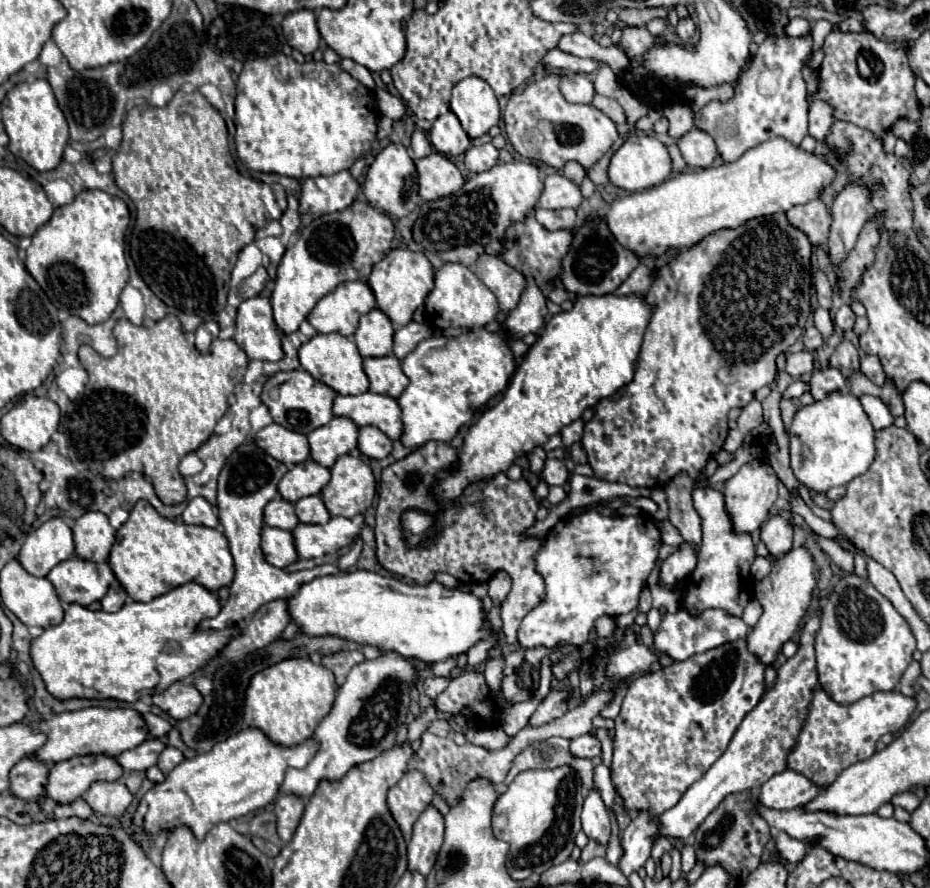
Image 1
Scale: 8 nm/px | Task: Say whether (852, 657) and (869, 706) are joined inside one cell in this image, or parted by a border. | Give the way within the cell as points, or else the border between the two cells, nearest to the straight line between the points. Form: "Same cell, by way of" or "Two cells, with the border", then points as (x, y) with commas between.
Two cells, with the border (818, 687), (822, 688), (832, 701), (840, 705), (853, 705), (856, 701), (869, 697), (878, 691), (888, 692), (898, 689)

